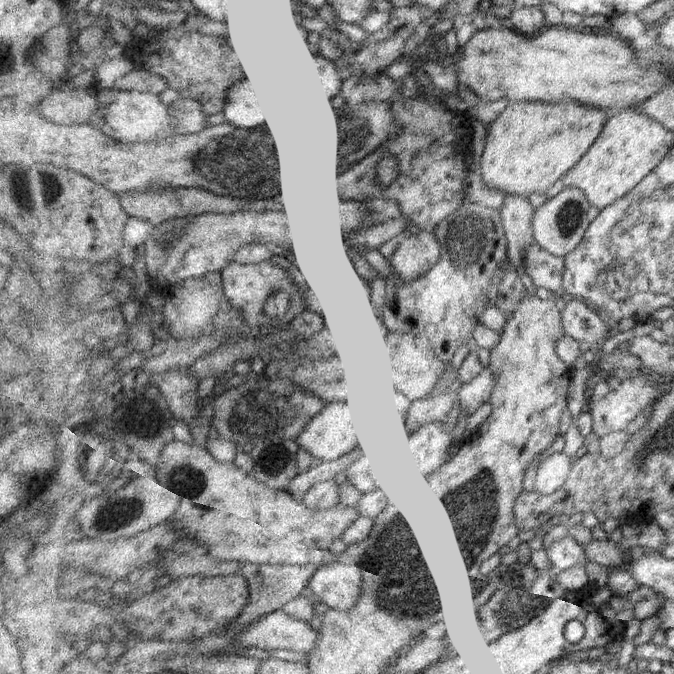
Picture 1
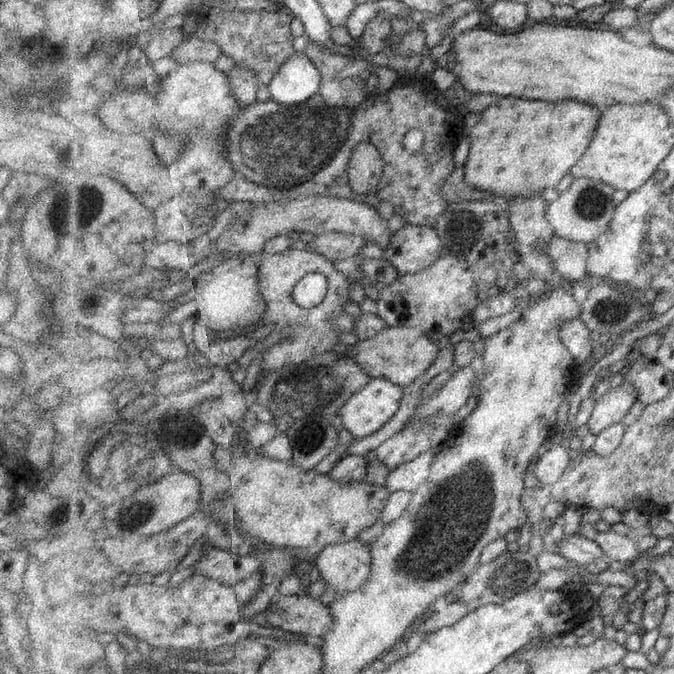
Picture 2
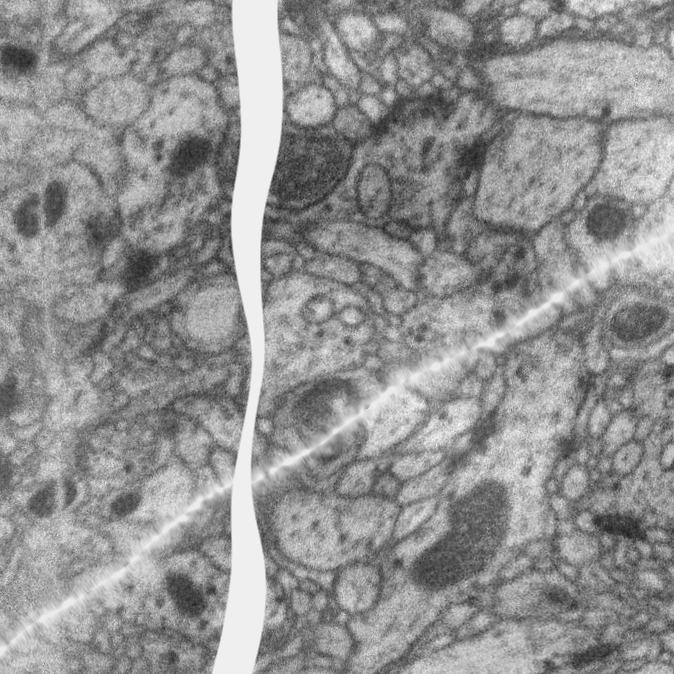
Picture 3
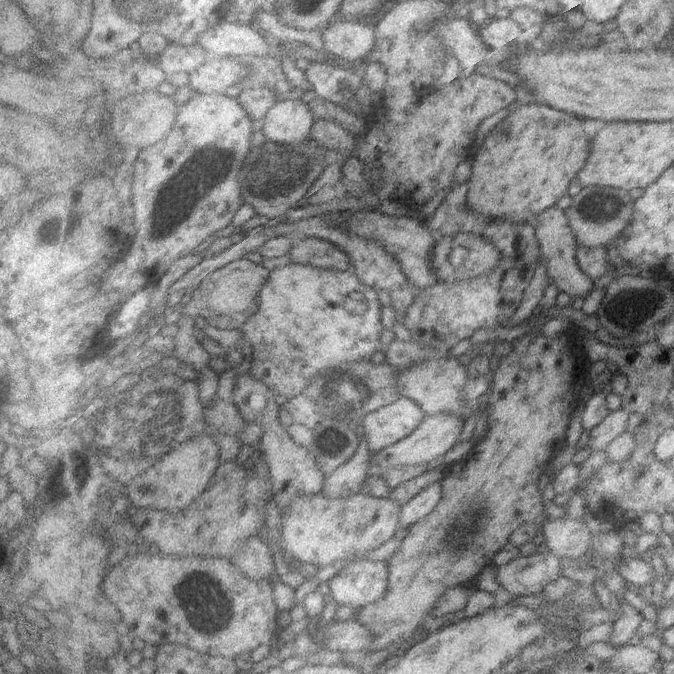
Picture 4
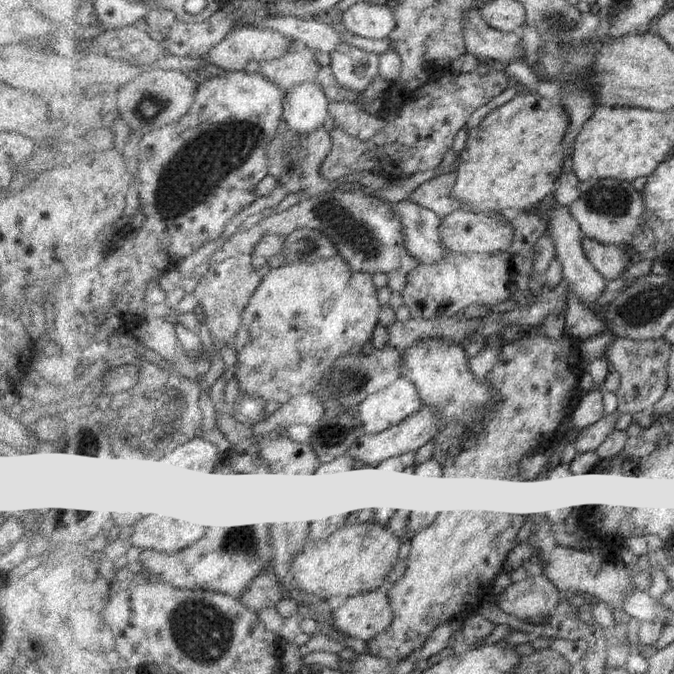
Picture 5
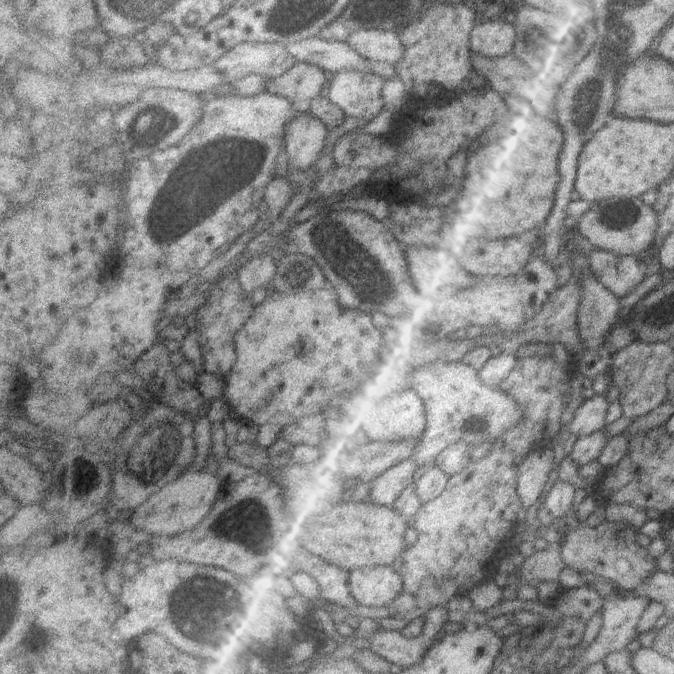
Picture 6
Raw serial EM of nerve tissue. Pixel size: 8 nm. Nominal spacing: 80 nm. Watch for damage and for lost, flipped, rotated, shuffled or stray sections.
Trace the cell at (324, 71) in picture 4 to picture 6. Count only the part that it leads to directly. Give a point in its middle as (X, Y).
(359, 94)

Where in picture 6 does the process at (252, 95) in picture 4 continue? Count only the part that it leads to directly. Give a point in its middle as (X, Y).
(304, 82)

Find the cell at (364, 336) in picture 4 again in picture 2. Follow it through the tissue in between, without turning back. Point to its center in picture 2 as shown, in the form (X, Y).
(313, 335)

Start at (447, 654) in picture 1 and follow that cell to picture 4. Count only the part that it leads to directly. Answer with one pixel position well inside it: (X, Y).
(525, 577)

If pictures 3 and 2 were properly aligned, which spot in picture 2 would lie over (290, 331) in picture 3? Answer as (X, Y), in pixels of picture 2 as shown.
(286, 313)

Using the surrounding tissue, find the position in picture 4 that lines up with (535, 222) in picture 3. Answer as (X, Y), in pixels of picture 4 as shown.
(529, 206)

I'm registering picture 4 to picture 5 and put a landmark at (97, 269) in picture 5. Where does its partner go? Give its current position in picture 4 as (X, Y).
(79, 307)

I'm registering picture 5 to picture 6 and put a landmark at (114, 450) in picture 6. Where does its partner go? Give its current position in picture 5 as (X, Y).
(118, 418)

